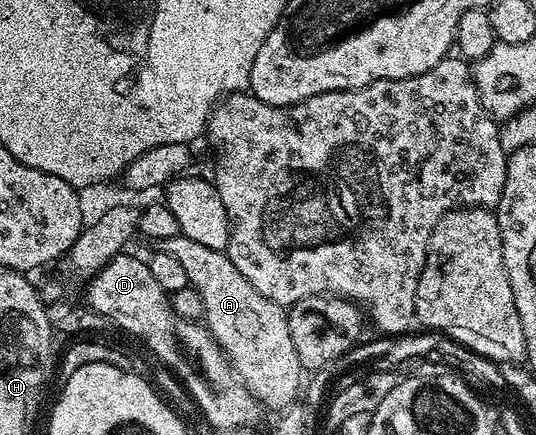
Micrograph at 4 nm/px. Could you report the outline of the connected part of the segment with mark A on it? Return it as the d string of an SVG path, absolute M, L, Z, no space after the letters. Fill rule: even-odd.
M177 235L155 244L179 260L189 283L200 294L204 304L204 325L220 344L230 366L244 386L255 395L264 409L280 412L294 405L301 394L303 367L291 341L289 316L286 307L275 304L261 292L233 264L222 250L207 248L190 237Z

